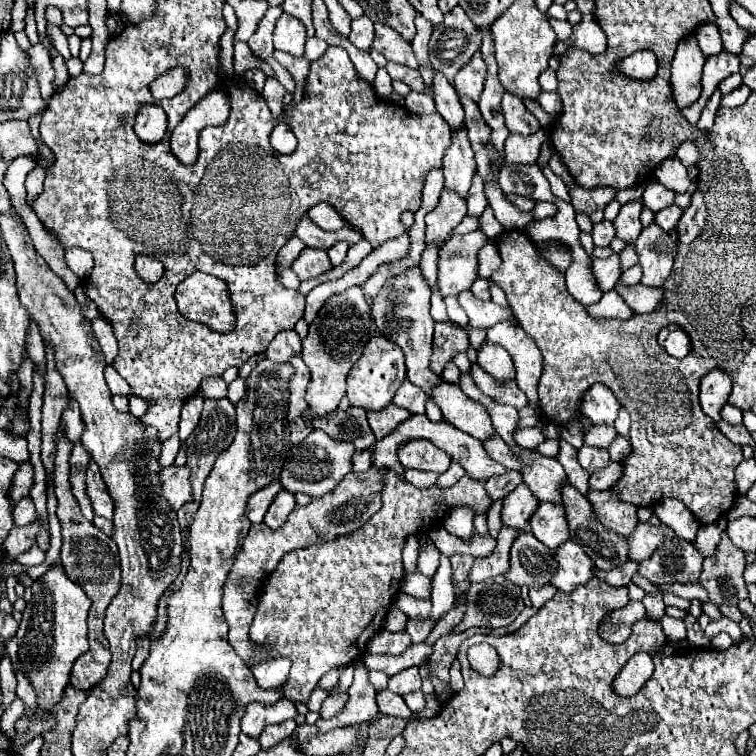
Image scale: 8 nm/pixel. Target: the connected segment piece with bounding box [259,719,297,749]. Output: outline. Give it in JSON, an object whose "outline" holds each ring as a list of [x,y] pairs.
{"outline":[[[293,719],[283,721],[283,723],[279,723],[279,725],[267,725],[267,727],[263,729],[263,733],[259,735],[261,747],[263,747],[263,749],[271,749],[273,745],[281,743],[285,737],[291,737],[293,731],[295,731],[295,727],[297,727],[297,723],[295,723]]]}

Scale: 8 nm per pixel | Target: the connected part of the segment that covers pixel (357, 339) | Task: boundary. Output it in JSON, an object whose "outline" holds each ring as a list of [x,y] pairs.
{"outline":[[[361,287],[331,297],[331,301],[323,305],[317,319],[309,325],[307,337],[303,339],[303,361],[311,371],[311,381],[305,393],[305,401],[307,401],[307,411],[303,413],[305,419],[329,415],[339,407],[339,401],[345,395],[347,373],[363,355],[363,349],[371,339],[369,331],[371,331],[369,305],[365,301]]]}

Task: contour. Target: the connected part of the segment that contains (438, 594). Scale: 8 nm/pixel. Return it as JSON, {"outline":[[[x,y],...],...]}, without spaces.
{"outline":[[[441,555],[439,569],[433,575],[431,601],[433,601],[431,617],[435,617],[435,619],[445,615],[455,603],[455,587],[453,587],[453,579],[451,579],[451,565],[449,565],[449,559],[445,555]]]}

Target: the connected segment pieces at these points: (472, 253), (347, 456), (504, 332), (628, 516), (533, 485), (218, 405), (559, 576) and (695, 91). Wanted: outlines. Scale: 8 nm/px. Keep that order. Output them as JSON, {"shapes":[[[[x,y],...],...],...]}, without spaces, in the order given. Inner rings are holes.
{"shapes":[[[[481,231],[453,235],[439,251],[439,291],[443,297],[471,289],[477,275],[477,253],[489,243]]],[[[313,429],[305,441],[291,447],[291,455],[281,471],[279,481],[291,493],[307,493],[311,497],[321,497],[325,493],[331,493],[335,485],[341,483],[343,477],[351,471],[353,453],[355,447],[349,441],[335,441],[325,431]]],[[[505,321],[487,329],[486,338],[489,342],[499,343],[507,349],[515,363],[515,381],[519,389],[525,391],[529,407],[537,409],[537,381],[541,377],[543,357],[539,357],[539,349],[535,349],[531,337],[527,336],[521,327]]],[[[589,491],[587,499],[595,511],[595,517],[607,527],[613,529],[615,533],[627,537],[627,533],[631,533],[631,529],[635,529],[637,525],[637,507],[631,503],[621,503],[615,501],[615,495],[607,491]]],[[[511,445],[511,453],[523,463],[519,473],[531,493],[539,501],[559,501],[555,485],[559,485],[559,481],[567,481],[561,463],[557,459],[541,455],[535,449],[523,449],[519,445]]],[[[223,397],[223,399],[205,399],[199,425],[191,433],[191,437],[185,441],[185,447],[187,447],[187,465],[191,467],[191,475],[193,475],[193,483],[191,483],[193,485],[193,501],[187,503],[177,513],[179,517],[193,517],[193,513],[195,513],[195,509],[199,505],[199,499],[201,499],[203,483],[209,477],[209,473],[211,473],[211,469],[215,465],[217,455],[223,453],[231,445],[235,433],[237,433],[237,425],[235,425],[235,407],[233,407],[233,403],[227,397]]],[[[565,541],[555,549],[555,559],[557,573],[551,579],[551,585],[565,593],[571,593],[577,585],[583,585],[593,577],[593,561],[571,541]]],[[[691,35],[679,43],[671,67],[671,95],[679,109],[693,105],[701,93],[701,69],[705,57]]]]}

